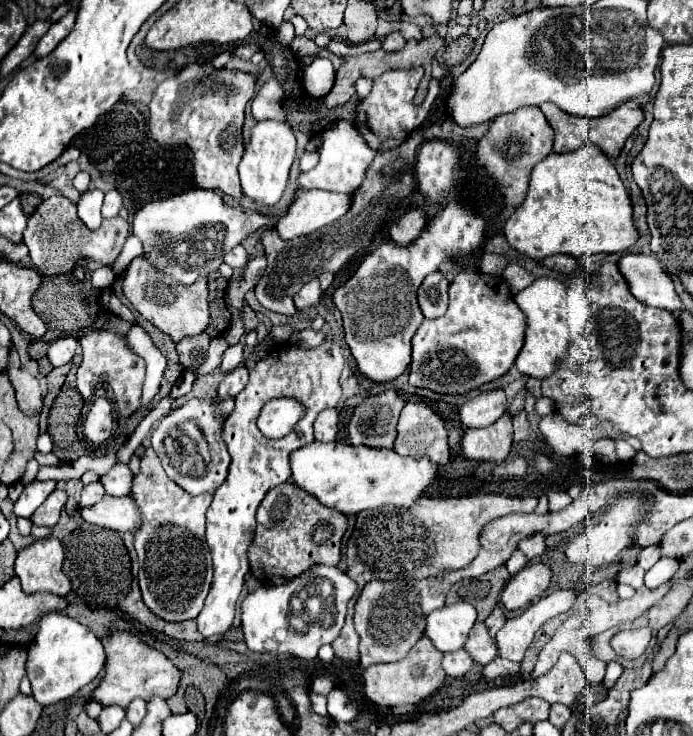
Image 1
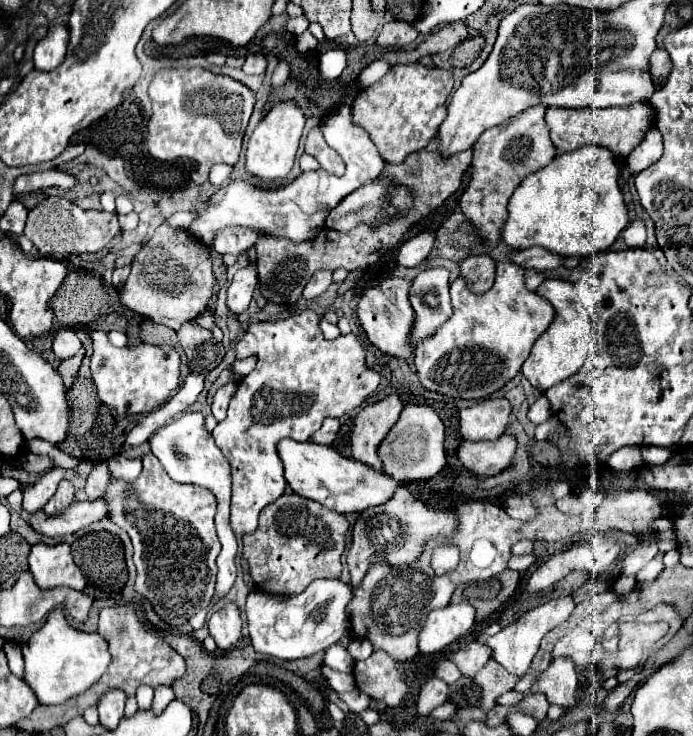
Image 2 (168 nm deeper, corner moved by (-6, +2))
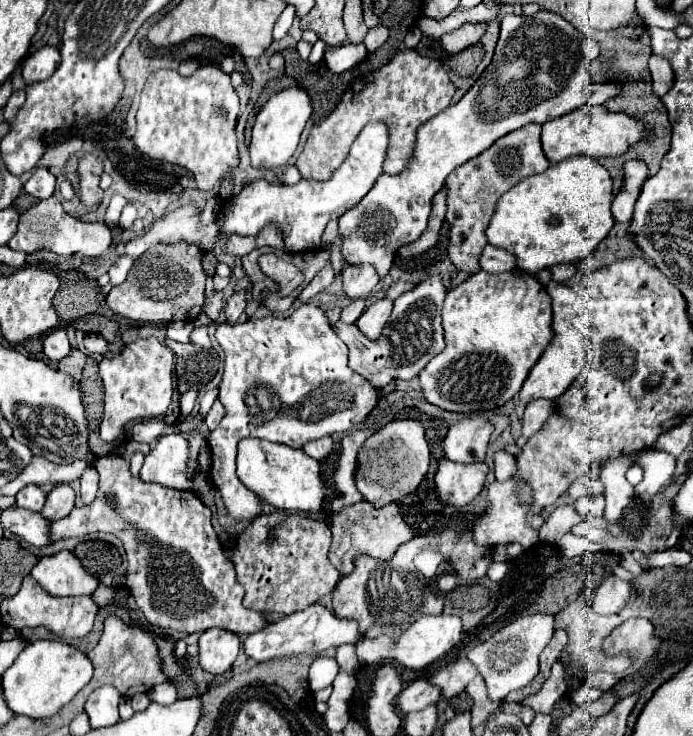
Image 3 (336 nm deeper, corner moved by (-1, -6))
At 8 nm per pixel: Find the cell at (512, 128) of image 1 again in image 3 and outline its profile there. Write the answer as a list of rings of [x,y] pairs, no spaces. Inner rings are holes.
[[[525,124],[525,128],[513,130],[507,136],[499,138],[489,146],[489,150],[481,152],[481,156],[471,158],[469,162],[461,164],[453,174],[447,178],[447,222],[451,226],[451,240],[449,240],[449,258],[451,262],[469,274],[481,270],[479,258],[481,250],[489,244],[485,230],[491,222],[495,212],[497,200],[519,184],[523,178],[545,172],[549,168],[549,160],[545,158],[539,142],[541,126],[539,124]]]

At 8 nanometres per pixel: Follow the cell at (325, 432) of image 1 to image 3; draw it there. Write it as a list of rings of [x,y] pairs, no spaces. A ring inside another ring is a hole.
[[[323,436],[323,438],[317,438],[317,440],[309,440],[303,446],[303,452],[309,454],[311,458],[315,458],[315,460],[323,460],[331,452],[331,446],[333,446],[331,436]]]

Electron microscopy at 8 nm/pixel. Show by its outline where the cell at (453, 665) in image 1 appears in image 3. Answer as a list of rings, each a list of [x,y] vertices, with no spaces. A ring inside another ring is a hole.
[[[415,680],[411,682],[399,696],[397,706],[401,708],[401,714],[423,710],[429,704],[437,704],[441,700],[441,688],[431,684],[429,680]]]

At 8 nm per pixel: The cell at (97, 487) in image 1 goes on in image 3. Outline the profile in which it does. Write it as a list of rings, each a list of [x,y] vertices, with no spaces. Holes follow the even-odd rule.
[[[87,468],[81,476],[81,498],[85,504],[91,504],[97,494],[97,472],[95,468]]]

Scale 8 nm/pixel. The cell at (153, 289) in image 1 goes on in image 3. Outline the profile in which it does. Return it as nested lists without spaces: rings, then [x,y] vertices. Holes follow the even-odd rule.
[[[175,242],[175,244],[155,244],[143,256],[133,262],[129,276],[123,284],[113,286],[107,294],[107,306],[129,320],[159,324],[171,320],[195,320],[205,294],[207,274],[201,266],[201,248]]]

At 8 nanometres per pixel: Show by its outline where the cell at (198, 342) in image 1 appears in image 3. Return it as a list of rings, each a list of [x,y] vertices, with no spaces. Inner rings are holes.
[[[165,340],[165,344],[177,356],[177,386],[181,394],[187,390],[201,390],[217,374],[219,362],[215,362],[215,358],[219,358],[219,354],[215,348],[201,348],[193,342],[181,344],[173,340]]]

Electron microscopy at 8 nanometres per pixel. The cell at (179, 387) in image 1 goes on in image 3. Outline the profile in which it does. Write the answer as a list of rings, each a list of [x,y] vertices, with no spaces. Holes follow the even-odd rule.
[[[189,390],[189,392],[185,392],[185,394],[181,394],[181,416],[187,416],[187,414],[191,414],[191,410],[193,410],[193,406],[195,406],[195,398],[197,398],[197,392],[195,390]]]

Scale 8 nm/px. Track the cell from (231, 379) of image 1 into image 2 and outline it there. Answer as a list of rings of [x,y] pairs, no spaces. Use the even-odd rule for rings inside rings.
[[[228,382],[224,386],[220,386],[212,398],[212,414],[218,422],[222,422],[226,418],[226,410],[228,410],[228,402],[232,398],[236,390],[236,382]]]

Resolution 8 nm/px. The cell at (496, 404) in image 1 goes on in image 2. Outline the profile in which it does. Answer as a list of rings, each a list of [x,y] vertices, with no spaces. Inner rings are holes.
[[[486,398],[460,410],[460,436],[470,442],[496,440],[504,434],[510,416],[510,402],[504,398]]]

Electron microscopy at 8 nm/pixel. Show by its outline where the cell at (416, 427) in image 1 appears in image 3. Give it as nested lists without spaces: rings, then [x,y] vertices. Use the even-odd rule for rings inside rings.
[[[393,420],[365,440],[357,458],[357,488],[365,500],[385,506],[411,494],[429,472],[429,444],[419,420]]]

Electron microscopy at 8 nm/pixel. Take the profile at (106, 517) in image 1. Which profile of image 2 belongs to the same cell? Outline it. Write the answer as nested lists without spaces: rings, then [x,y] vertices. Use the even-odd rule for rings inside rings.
[[[94,500],[94,502],[74,502],[72,506],[68,506],[66,510],[48,516],[44,514],[44,510],[36,510],[32,514],[32,518],[28,520],[28,524],[48,536],[48,538],[56,538],[56,536],[66,536],[66,534],[74,534],[80,528],[98,522],[102,518],[106,518],[106,502],[104,500]]]

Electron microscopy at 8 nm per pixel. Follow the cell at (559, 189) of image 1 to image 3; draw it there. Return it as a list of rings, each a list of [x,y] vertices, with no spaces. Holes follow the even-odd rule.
[[[573,156],[557,164],[551,164],[543,174],[521,180],[515,188],[503,194],[489,222],[487,238],[489,244],[493,244],[495,248],[515,254],[517,266],[529,274],[535,274],[541,268],[551,268],[563,262],[575,264],[587,258],[615,226],[615,220],[611,216],[611,202],[613,202],[613,186],[609,172],[589,156]]]

